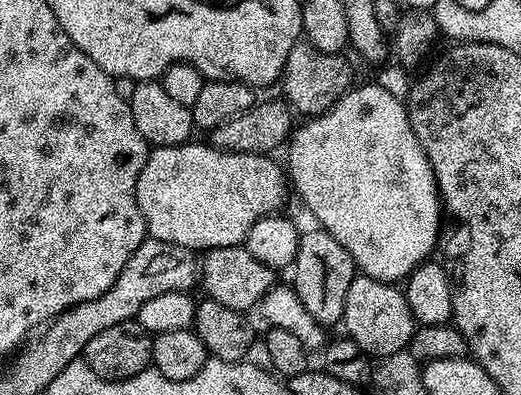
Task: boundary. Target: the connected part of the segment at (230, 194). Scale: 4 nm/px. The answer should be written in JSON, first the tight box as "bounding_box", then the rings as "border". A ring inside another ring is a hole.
{"bounding_box":[137,142,290,250],"border":[[[190,142],[177,148],[153,148],[137,183],[137,205],[145,219],[148,235],[155,240],[194,250],[244,245],[247,230],[251,230],[259,218],[280,213],[284,209],[281,207],[285,204],[285,195],[290,195],[286,169],[282,165],[280,168],[273,159],[269,154],[225,152],[209,142]]]}

